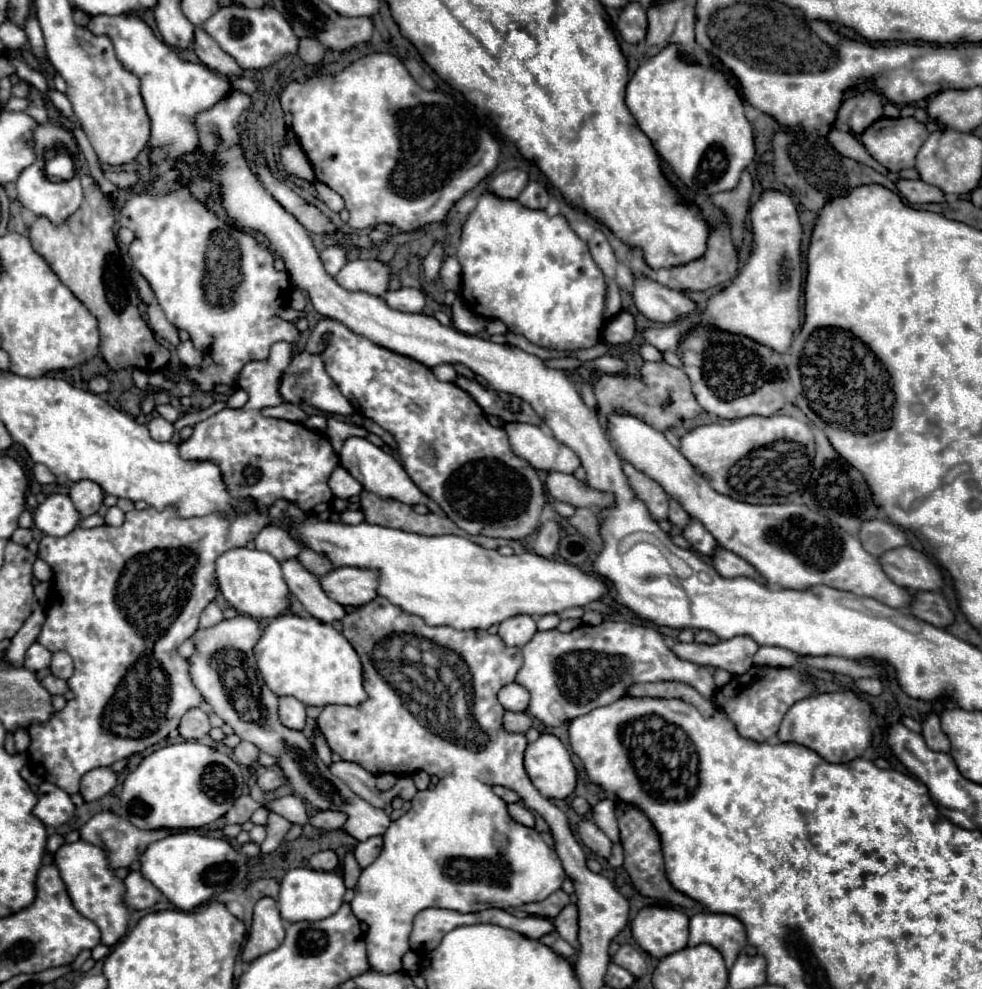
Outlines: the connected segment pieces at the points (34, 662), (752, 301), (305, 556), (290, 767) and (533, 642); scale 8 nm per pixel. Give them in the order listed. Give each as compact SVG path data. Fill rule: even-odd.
M34 643L34 645L30 645L30 649L26 651L24 667L30 669L30 671L34 671L34 673L38 673L38 671L42 671L42 669L48 669L50 657L52 657L52 653L50 653L48 649L44 649L42 645Z
M764 191L750 209L752 221L752 253L738 273L738 277L716 295L712 295L706 307L686 321L662 327L644 329L640 335L650 341L658 351L676 353L678 343L696 327L712 327L718 331L734 333L758 341L778 353L790 349L794 333L800 329L800 287L802 287L802 267L800 267L800 247L802 247L802 223L790 195L782 191Z
M304 549L296 559L302 563L302 567L304 567L306 571L310 571L310 573L316 575L316 577L326 575L326 573L332 569L330 561L326 561L326 557L314 553L312 549Z
M236 615L234 619L220 621L214 627L198 629L192 635L194 653L190 657L188 671L194 687L202 693L204 701L212 705L214 713L226 725L230 725L240 739L250 741L260 751L266 751L280 759L280 767L296 793L300 793L320 811L342 811L346 815L342 829L348 835L358 841L366 841L372 835L384 835L390 825L390 817L384 813L384 809L372 807L368 801L358 797L342 779L334 777L328 765L318 759L302 731L292 731L278 721L278 697L266 687L254 661L252 649L258 639L260 627L248 615Z
M604 621L600 625L580 625L570 633L560 631L544 631L536 633L524 647L524 665L516 675L516 683L526 687L530 691L530 705L526 713L540 719L544 725L558 727L564 721L570 721L574 717L586 715L596 707L610 705L612 701L626 695L626 689L634 683L646 683L646 681L682 681L686 685L692 685L698 689L704 697L712 697L716 691L712 671L708 667L700 667L696 663L684 661L672 653L672 649L664 643L664 637L654 629L646 625L632 625L626 621Z

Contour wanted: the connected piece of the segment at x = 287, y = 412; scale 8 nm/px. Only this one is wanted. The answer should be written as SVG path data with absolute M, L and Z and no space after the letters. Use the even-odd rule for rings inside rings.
M283 402L275 407L263 408L261 413L266 417L281 418L299 423L303 423L308 419L308 415L298 405L288 402Z

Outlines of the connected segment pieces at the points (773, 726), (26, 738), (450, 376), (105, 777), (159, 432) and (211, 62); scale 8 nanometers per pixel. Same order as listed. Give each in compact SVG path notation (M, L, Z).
M774 667L772 677L762 675L752 685L742 687L740 693L736 693L736 695L724 695L724 693L716 691L714 703L718 705L718 709L722 709L730 717L730 721L736 725L736 729L742 737L762 743L762 741L770 741L778 733L780 721L786 715L786 711L796 701L810 697L814 691L816 691L816 683L812 679L802 677L800 671L796 671L794 667Z
M18 729L13 733L15 748L18 753L23 753L28 750L30 745L30 736L26 729Z
M438 365L438 367L434 367L434 375L440 381L456 381L458 371L454 369L454 365Z
M110 767L92 769L80 781L80 795L84 801L102 799L116 785L116 773Z
M164 417L150 419L148 429L150 429L152 439L156 439L156 441L170 441L174 435L174 425L170 421L166 421Z
M196 29L194 51L196 51L198 59L200 59L208 69L218 71L220 75L226 75L226 77L230 77L232 81L242 77L240 65L238 65L228 53L224 53L224 51L218 47L218 43L216 43L208 33L204 33L202 29Z

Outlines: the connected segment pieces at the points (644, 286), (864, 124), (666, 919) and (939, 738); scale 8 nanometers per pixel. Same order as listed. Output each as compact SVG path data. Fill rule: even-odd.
M644 275L634 277L632 299L640 313L660 323L676 321L678 317L690 315L696 309L696 303L690 301L684 293L668 289Z
M864 91L840 105L836 123L846 123L852 133L864 133L874 121L882 117L884 99L874 91Z
M644 907L638 911L638 915L630 923L630 927L632 927L632 935L634 935L636 943L656 959L662 959L678 949L684 949L686 941L688 941L688 917L680 909L674 909L674 907L668 907L668 909Z
M930 715L930 717L924 721L924 725L922 725L922 737L924 737L924 741L926 741L926 745L928 745L930 749L934 749L934 751L944 751L944 753L950 751L950 741L948 741L948 737L942 733L942 729L940 729L940 719L938 719L938 715Z

